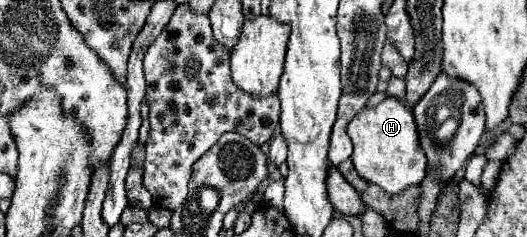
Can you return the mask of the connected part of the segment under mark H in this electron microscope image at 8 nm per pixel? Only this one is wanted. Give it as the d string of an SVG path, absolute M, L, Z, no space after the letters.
M386 97L376 107L364 107L348 123L348 135L354 143L354 169L364 181L382 187L390 195L396 195L410 185L422 183L426 175L426 155L420 147L414 115L402 101Z

